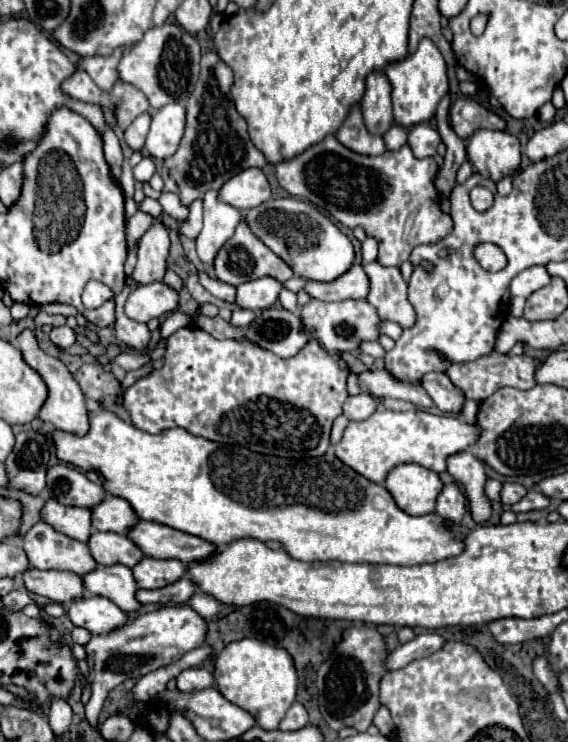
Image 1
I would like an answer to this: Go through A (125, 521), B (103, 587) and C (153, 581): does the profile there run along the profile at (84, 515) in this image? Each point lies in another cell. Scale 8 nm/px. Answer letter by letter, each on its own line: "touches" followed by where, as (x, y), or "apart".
A: touches (91, 520)
B: apart
C: apart

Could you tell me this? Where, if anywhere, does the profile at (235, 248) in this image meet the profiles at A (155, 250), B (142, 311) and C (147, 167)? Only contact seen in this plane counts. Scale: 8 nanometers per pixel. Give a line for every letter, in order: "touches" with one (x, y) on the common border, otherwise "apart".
A: apart
B: apart
C: apart

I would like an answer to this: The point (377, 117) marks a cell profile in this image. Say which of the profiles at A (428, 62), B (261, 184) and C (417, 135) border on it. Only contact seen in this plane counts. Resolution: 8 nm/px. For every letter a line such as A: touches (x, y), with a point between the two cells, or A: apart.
A: touches (390, 94)
B: apart
C: apart

